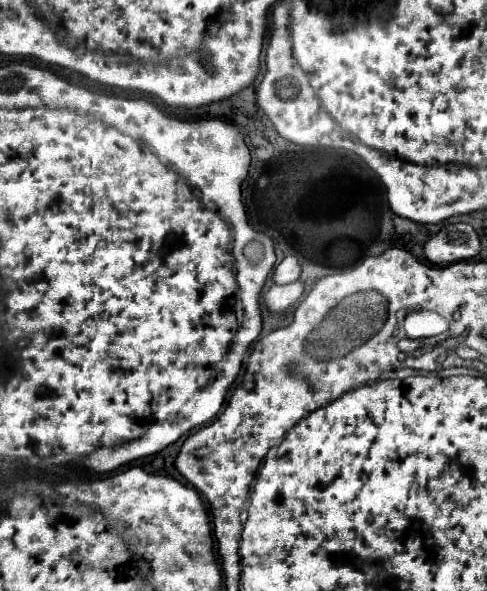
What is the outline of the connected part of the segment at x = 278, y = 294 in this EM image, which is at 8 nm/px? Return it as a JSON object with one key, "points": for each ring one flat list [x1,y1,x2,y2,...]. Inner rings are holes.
{"points":[[292,282,286,286,272,286,264,296,264,306,270,312,284,312,302,296,302,282]]}

